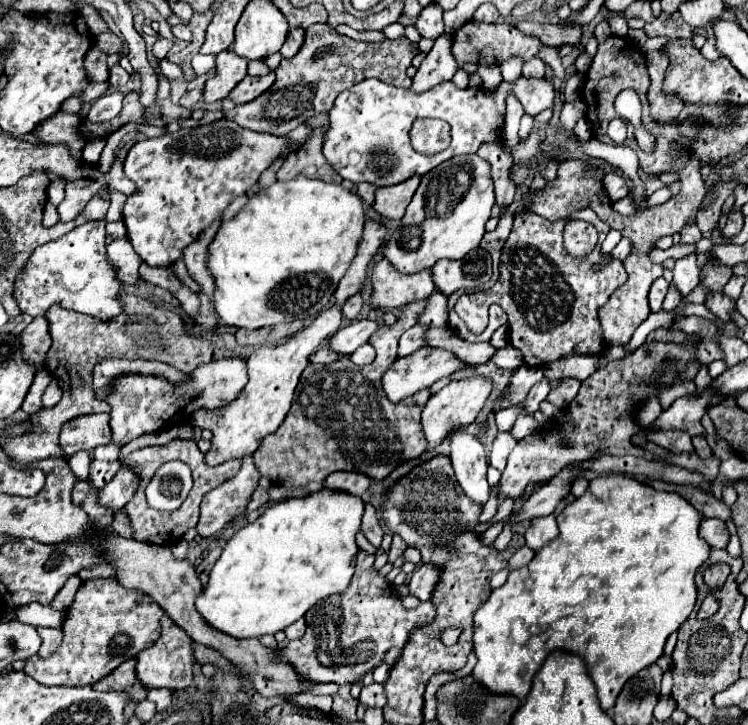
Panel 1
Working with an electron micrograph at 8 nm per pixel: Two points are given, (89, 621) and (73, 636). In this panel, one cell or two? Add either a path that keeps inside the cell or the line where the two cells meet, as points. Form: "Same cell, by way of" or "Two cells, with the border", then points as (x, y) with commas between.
Same cell, by way of (81, 621)

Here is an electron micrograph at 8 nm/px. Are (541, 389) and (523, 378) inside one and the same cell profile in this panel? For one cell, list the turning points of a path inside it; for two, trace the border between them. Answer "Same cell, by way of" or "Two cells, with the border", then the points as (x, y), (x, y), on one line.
Two cells, with the border (520, 409), (521, 406), (524, 404), (524, 401), (527, 399), (530, 389), (536, 383), (538, 383), (538, 381), (544, 379)

